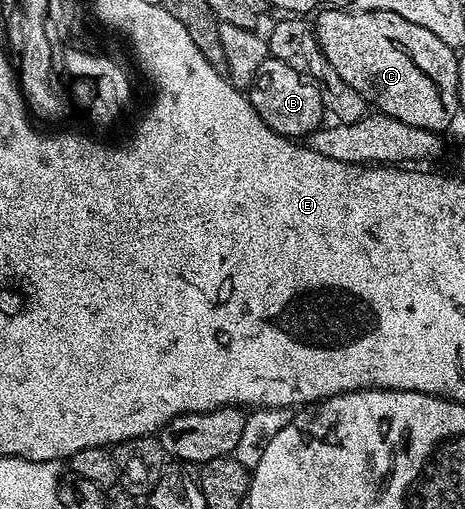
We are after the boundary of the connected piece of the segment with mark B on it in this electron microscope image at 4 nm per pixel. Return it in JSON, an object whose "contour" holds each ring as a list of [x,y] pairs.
{"contour":[[[268,59],[255,70],[255,78],[247,89],[247,95],[251,106],[271,126],[271,130],[278,132],[280,136],[290,138],[307,138],[322,127],[327,113],[323,106],[323,98],[319,98],[319,90],[299,70],[291,70],[287,62],[279,62]]]}

